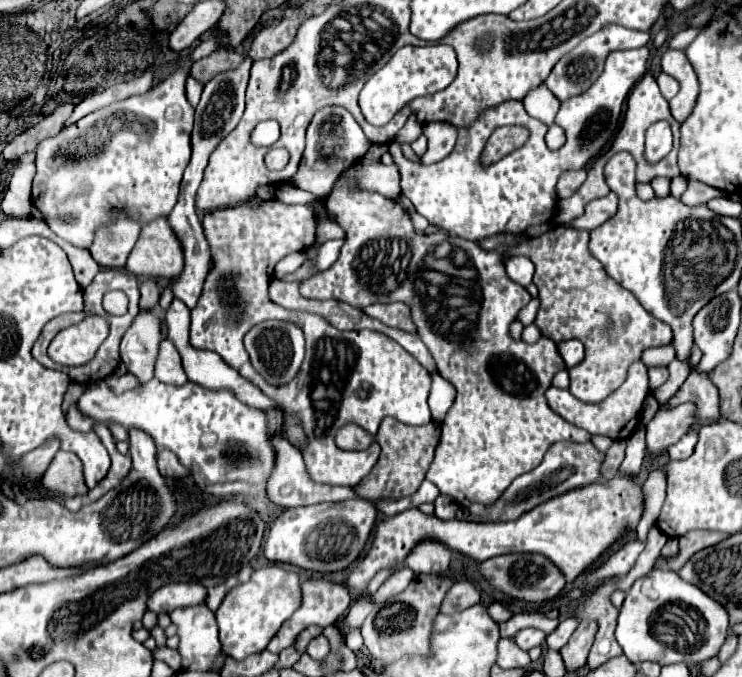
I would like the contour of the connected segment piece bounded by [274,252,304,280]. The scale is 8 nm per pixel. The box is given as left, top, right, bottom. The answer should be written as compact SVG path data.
M298 252L298 254L290 254L290 256L286 256L286 258L276 266L276 270L274 270L276 278L282 280L286 274L294 272L302 262L304 262L304 252Z

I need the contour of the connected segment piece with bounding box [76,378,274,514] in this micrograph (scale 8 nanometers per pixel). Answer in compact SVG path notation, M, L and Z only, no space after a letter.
M156 378L142 388L114 394L108 384L100 380L86 388L86 392L76 400L76 408L98 422L120 422L124 428L140 428L148 432L158 446L172 450L178 456L180 464L190 470L196 484L214 498L240 498L260 514L266 514L270 510L272 502L266 498L266 480L274 468L274 448L268 440L266 414L238 402L234 394L226 394L224 390L206 390L194 382L188 382L180 388L166 386Z

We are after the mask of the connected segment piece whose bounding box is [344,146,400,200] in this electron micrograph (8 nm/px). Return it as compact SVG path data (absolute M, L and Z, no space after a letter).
M372 146L366 152L366 156L360 160L362 168L356 172L350 170L344 176L356 180L360 190L378 192L386 198L396 200L400 196L400 174L398 174L398 168L394 164L386 166L380 162L384 152L386 152L386 146Z

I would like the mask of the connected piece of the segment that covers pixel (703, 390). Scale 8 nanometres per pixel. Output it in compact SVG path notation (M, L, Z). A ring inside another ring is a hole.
M690 366L686 382L680 386L678 394L666 402L666 406L678 406L682 402L694 402L698 406L698 420L720 420L718 388L706 372L698 372L694 366Z

